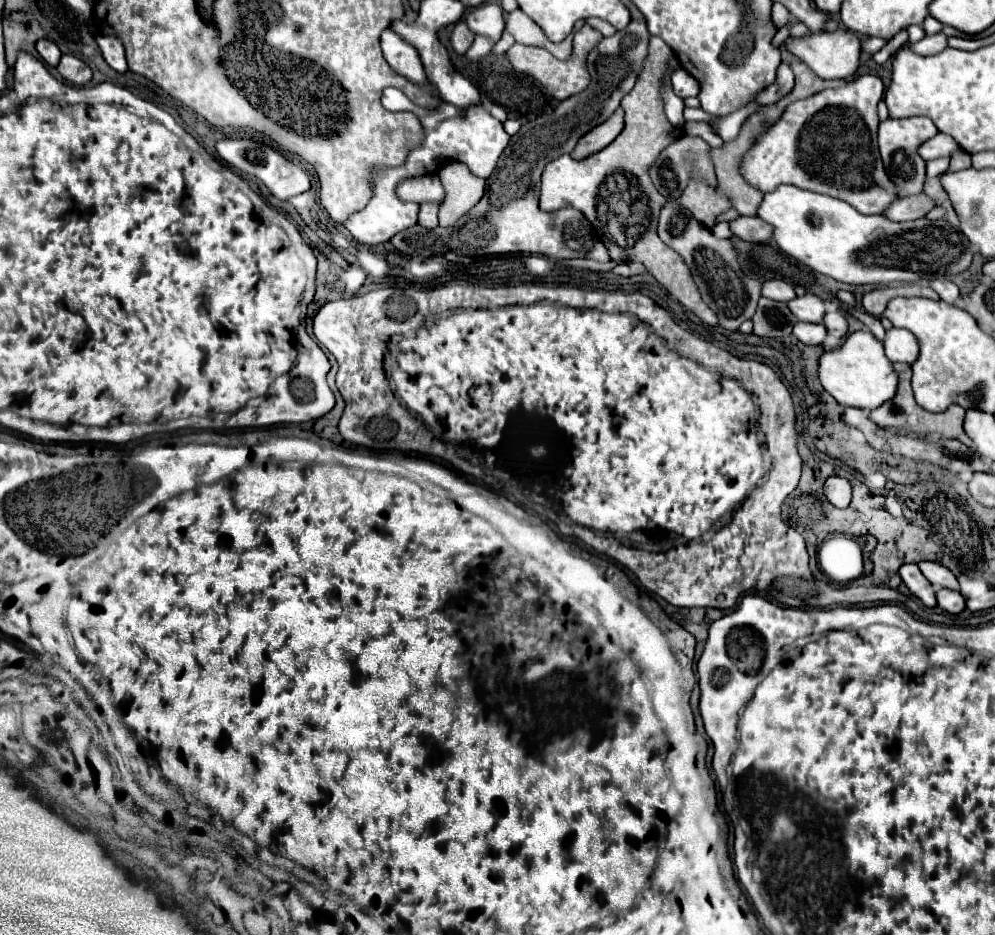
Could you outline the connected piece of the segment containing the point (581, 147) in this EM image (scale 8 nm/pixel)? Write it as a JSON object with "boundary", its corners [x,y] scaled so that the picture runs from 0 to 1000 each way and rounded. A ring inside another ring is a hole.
{"boundary":[[[621,116],[615,122],[615,126],[611,126],[607,133],[599,135],[597,139],[593,139],[591,143],[587,143],[583,148],[583,152],[575,160],[575,169],[585,171],[591,165],[599,165],[599,163],[607,160],[611,154],[615,154],[619,150],[619,145],[625,141],[625,137],[627,137],[627,118]]]}

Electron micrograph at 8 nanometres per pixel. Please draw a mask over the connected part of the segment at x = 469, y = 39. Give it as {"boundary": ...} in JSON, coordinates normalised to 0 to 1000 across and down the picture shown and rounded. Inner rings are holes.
{"boundary":[[[462,21],[462,24],[456,28],[456,34],[454,34],[452,45],[454,45],[454,51],[456,51],[458,58],[468,58],[468,53],[474,49],[474,45],[476,45],[476,34],[470,32],[470,28],[468,28],[466,21]]]}

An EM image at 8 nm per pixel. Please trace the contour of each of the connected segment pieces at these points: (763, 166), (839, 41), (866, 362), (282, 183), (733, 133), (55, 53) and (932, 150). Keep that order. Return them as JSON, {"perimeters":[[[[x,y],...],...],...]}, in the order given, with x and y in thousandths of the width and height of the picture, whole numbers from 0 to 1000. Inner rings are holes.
{"perimeters":[[[[864,81],[846,94],[826,96],[810,107],[802,107],[790,116],[786,126],[772,137],[746,171],[746,188],[762,203],[776,205],[784,197],[798,197],[816,205],[834,207],[856,218],[866,229],[886,229],[901,214],[901,197],[894,195],[880,152],[882,109],[888,90],[882,81]]],[[[842,30],[840,34],[814,36],[810,41],[794,41],[790,43],[790,51],[806,66],[810,66],[824,83],[852,83],[864,71],[864,41],[850,30]]],[[[862,353],[854,357],[844,372],[828,376],[822,400],[828,417],[834,419],[846,434],[856,432],[858,436],[878,439],[901,424],[903,400],[896,396],[896,387],[892,387],[886,366],[874,353]]],[[[225,148],[217,152],[217,160],[221,165],[223,171],[227,171],[231,178],[235,178],[241,184],[247,184],[251,188],[257,188],[259,193],[263,193],[267,197],[267,201],[281,214],[289,214],[297,207],[304,207],[308,203],[312,203],[312,188],[310,184],[291,173],[289,169],[285,169],[279,160],[275,160],[271,154],[265,152],[257,152],[251,148]]],[[[756,111],[754,113],[748,113],[736,122],[732,122],[730,126],[724,126],[722,128],[722,145],[728,150],[728,152],[734,152],[734,150],[740,150],[740,145],[744,143],[744,135],[746,130],[750,128],[750,124],[756,122]]],[[[42,41],[42,43],[38,43],[36,45],[36,53],[40,56],[40,60],[42,60],[42,64],[48,68],[48,71],[58,71],[58,66],[60,66],[60,53],[58,53],[58,49],[52,45],[52,43],[48,43],[48,41]]],[[[943,141],[939,148],[935,148],[933,152],[929,152],[925,156],[925,167],[929,171],[939,171],[939,169],[949,169],[949,167],[955,169],[963,160],[965,160],[965,156],[963,156],[963,152],[959,152],[959,148]]]]}

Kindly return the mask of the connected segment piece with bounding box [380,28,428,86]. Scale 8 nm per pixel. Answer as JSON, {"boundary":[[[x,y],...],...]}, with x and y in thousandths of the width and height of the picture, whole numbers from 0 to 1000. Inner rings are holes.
{"boundary":[[[388,30],[384,34],[382,49],[384,49],[384,58],[386,58],[388,66],[394,71],[394,75],[402,77],[406,83],[412,83],[412,88],[416,88],[416,90],[430,92],[422,60],[410,45],[406,45],[398,34]]]}

